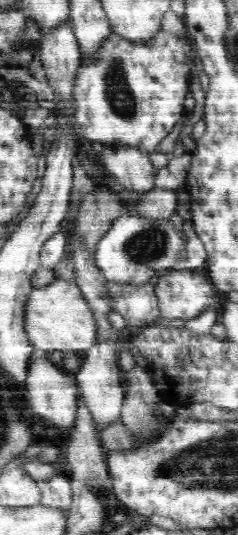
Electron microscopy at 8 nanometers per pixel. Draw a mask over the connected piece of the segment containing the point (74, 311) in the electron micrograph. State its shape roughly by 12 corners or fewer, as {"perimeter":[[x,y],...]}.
{"perimeter":[[75,280],[34,288],[25,331],[37,353],[85,354],[99,326]]}

